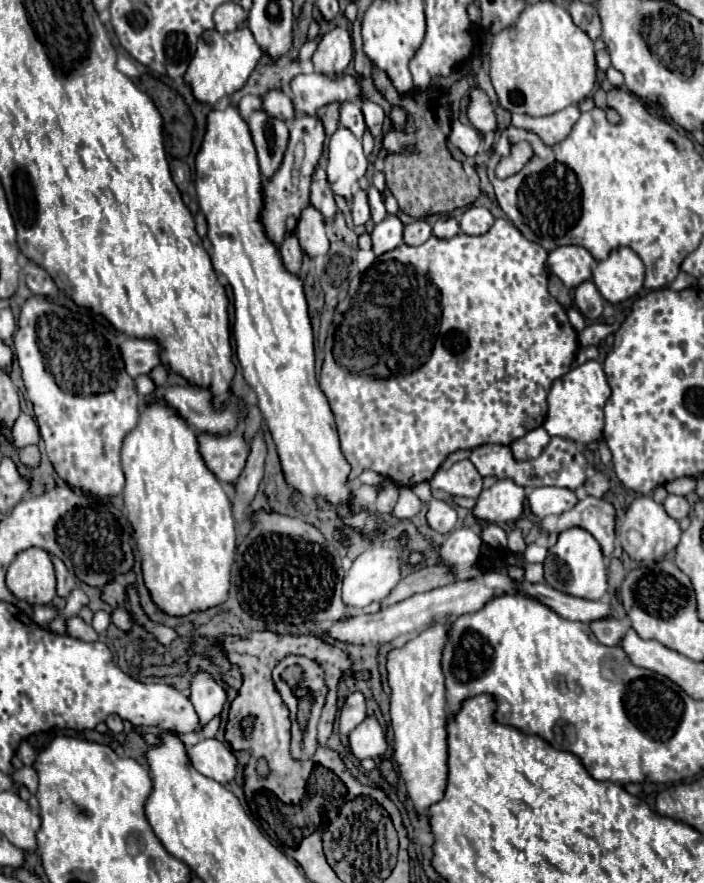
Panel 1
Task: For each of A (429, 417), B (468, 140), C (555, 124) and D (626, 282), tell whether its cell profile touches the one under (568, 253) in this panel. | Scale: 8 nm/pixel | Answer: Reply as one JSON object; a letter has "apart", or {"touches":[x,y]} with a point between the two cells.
{"A":{"touches":[545,263]},"B":"apart","C":"apart","D":{"touches":[592,271]}}

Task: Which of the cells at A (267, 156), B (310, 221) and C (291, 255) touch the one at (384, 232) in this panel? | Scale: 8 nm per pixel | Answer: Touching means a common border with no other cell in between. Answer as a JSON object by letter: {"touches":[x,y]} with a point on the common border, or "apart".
{"A":"apart","B":"apart","C":"apart"}

